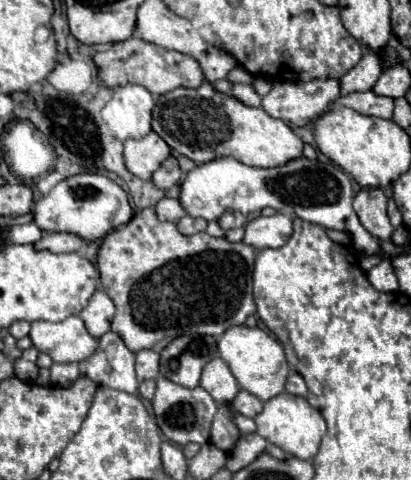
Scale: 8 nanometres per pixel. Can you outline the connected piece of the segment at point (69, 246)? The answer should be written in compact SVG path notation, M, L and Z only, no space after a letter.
M50 234L44 236L34 244L36 250L50 250L50 252L76 252L84 242L74 234Z

